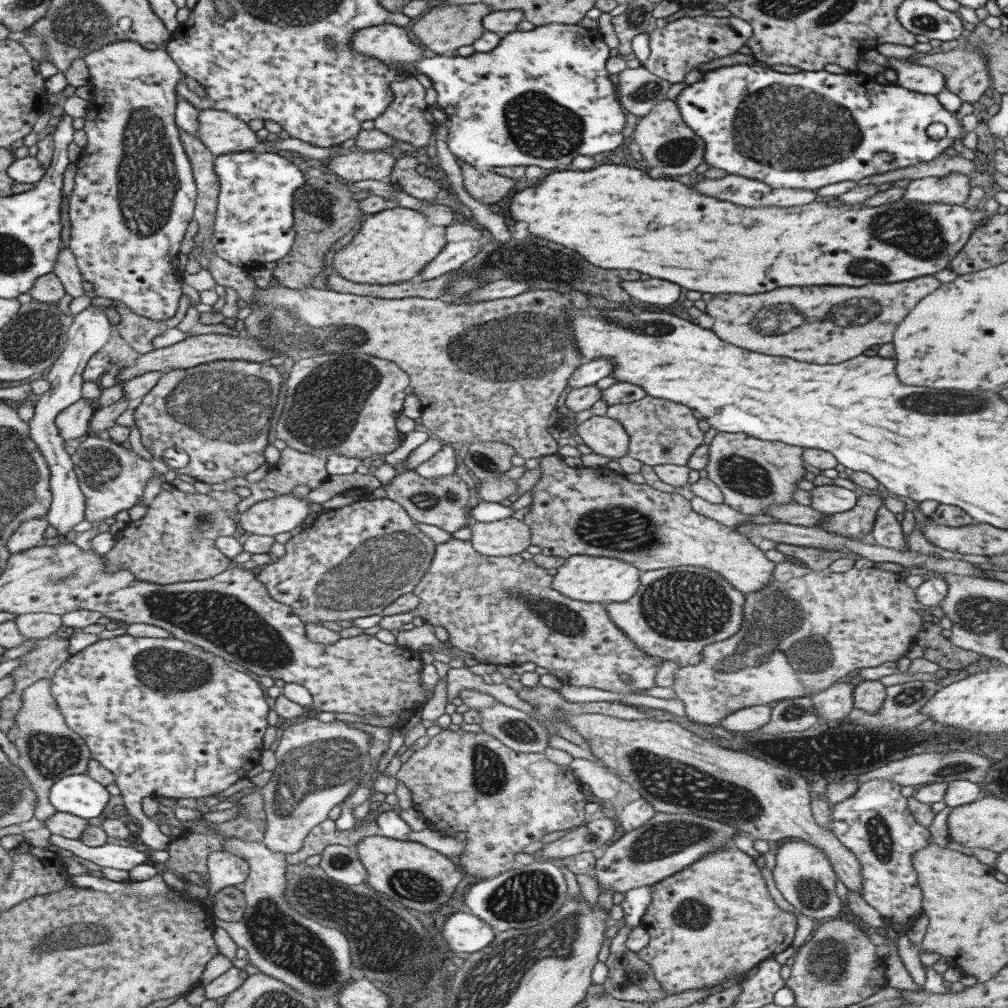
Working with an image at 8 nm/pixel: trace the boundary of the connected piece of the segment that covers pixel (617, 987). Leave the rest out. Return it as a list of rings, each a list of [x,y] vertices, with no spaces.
[[[622,924],[616,936],[612,938],[609,946],[610,954],[605,961],[606,966],[608,966],[608,978],[602,986],[606,993],[620,1000],[636,1002],[662,1000],[668,997],[668,994],[662,990],[658,980],[654,978],[652,968],[638,956],[638,953],[632,952],[625,945],[625,940],[632,929],[630,925]]]

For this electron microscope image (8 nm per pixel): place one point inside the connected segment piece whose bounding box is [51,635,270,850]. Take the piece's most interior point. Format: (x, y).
(167, 718)

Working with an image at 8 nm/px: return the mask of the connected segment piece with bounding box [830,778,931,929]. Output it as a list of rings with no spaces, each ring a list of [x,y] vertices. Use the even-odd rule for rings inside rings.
[[[884,778],[864,781],[848,799],[831,805],[830,816],[834,835],[860,861],[864,901],[887,921],[901,922],[908,929],[923,910],[923,895],[912,855],[930,843],[931,834],[916,822],[906,796],[902,795],[902,787]]]

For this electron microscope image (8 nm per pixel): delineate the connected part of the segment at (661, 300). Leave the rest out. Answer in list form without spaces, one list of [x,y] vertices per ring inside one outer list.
[[[636,280],[636,282],[624,282],[622,284],[630,296],[637,301],[648,302],[650,304],[675,304],[676,300],[680,298],[680,290],[676,284],[666,282],[666,280]]]

